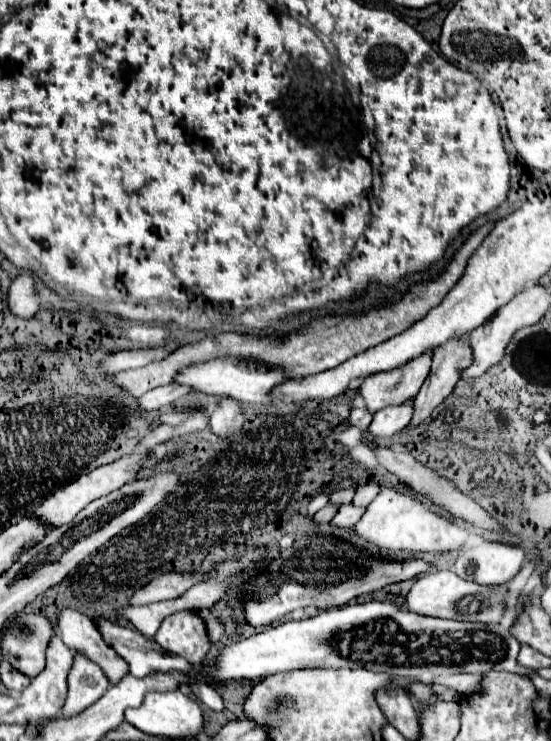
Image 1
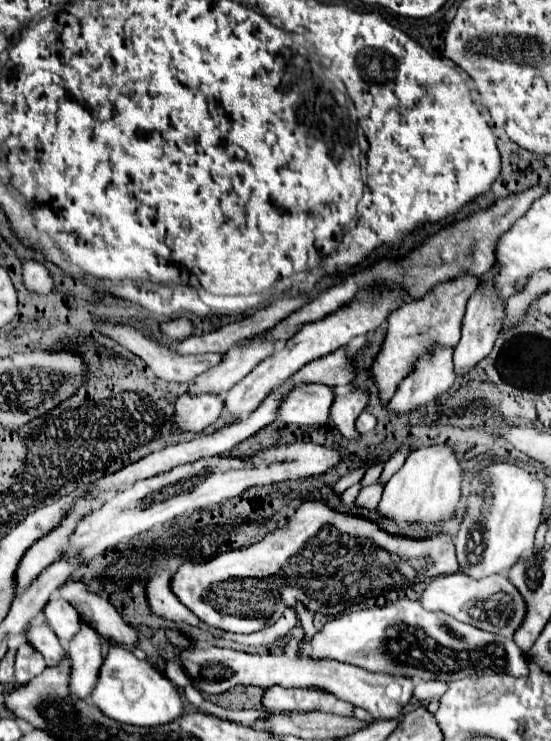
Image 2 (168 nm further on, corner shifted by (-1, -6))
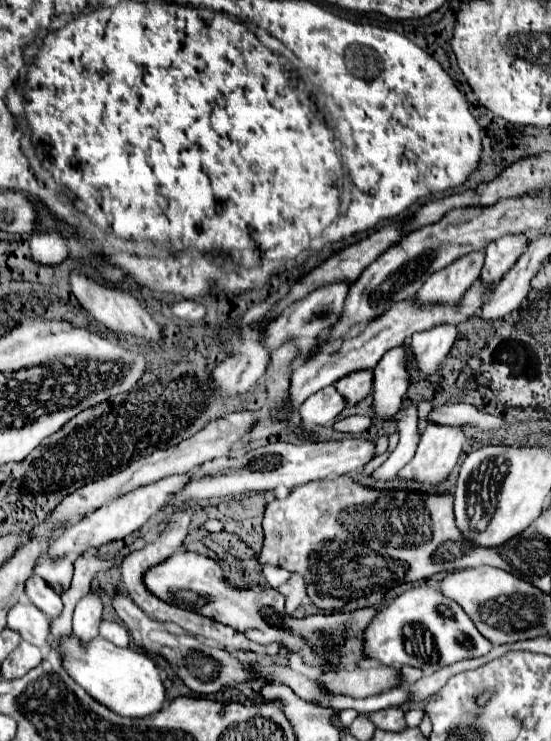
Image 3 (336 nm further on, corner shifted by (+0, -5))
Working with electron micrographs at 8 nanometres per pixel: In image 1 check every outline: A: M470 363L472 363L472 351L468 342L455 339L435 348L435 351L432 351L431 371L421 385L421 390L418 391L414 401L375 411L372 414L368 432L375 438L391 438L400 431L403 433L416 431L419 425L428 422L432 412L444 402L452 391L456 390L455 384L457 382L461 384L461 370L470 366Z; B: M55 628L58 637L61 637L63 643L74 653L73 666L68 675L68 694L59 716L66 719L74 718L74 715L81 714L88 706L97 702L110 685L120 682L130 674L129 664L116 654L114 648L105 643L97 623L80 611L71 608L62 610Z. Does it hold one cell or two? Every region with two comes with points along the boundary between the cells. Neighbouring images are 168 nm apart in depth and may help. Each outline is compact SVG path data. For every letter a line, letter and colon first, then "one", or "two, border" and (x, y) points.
A: two, border (412, 401), (411, 417), (402, 431)
B: two, border (74, 653), (81, 653), (93, 661), (103, 671), (110, 684)

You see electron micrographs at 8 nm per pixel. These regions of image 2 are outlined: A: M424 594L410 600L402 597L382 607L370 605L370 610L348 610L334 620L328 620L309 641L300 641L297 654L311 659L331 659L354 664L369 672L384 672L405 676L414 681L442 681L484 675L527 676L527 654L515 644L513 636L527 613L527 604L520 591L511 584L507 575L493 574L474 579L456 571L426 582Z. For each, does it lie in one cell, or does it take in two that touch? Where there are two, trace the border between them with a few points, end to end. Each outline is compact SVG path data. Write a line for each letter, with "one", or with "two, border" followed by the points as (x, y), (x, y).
A: two, border (419, 596), (419, 601), (428, 610), (443, 611), (475, 627), (512, 639)

